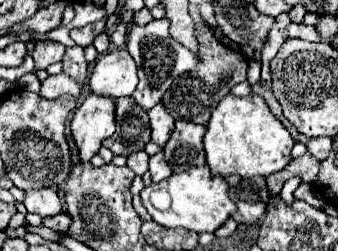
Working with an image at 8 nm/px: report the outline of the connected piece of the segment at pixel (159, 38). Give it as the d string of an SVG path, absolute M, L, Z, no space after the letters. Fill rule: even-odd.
M152 19L148 25L136 25L132 23L128 29L128 39L126 39L126 51L132 55L132 59L136 61L138 69L138 77L140 83L134 91L134 99L138 105L142 105L146 111L152 109L160 99L162 93L172 85L172 81L180 75L186 73L186 69L194 69L198 65L196 55L186 49L184 45L178 45L178 41L174 41L170 37L170 21L164 19Z

